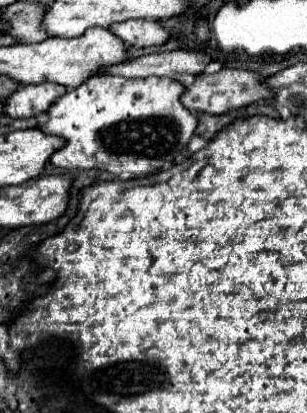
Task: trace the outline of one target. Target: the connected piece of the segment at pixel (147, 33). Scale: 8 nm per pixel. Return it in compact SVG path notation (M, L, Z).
M131 19L125 23L117 23L109 27L113 33L117 33L127 47L151 47L151 45L163 45L171 39L171 33L161 27L161 23L153 19Z

